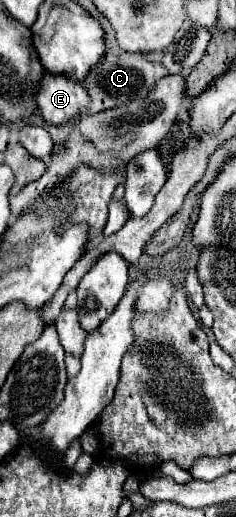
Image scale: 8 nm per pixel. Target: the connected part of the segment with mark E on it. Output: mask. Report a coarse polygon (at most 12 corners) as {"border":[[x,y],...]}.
{"border":[[44,74],[34,102],[48,124],[86,108],[88,94],[64,74]]}

